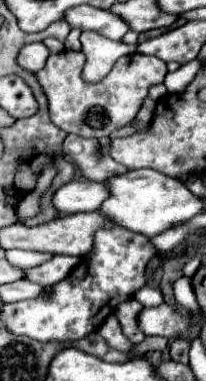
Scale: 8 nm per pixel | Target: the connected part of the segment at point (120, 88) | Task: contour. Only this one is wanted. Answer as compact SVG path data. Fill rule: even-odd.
M63 51L57 55L49 55L45 67L37 71L37 79L49 99L49 115L51 121L73 135L81 137L107 137L113 131L124 127L139 113L143 99L149 93L149 87L163 83L167 75L167 65L151 55L133 53L121 57L111 73L97 85L87 85L81 79L85 57L77 51Z

